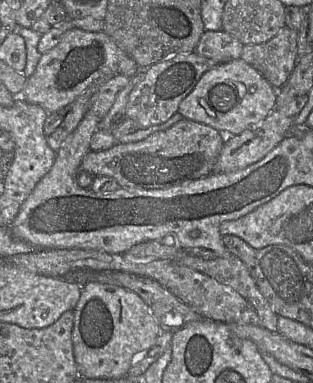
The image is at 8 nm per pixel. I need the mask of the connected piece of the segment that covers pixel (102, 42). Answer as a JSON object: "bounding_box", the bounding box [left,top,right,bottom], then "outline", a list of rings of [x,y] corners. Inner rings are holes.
{"bounding_box":[21,28,137,113],"outline":[[[73,28],[55,47],[42,54],[35,72],[21,91],[21,98],[53,113],[75,100],[100,77],[115,74],[132,77],[137,74],[137,69],[135,60],[118,48],[104,31]]]}

